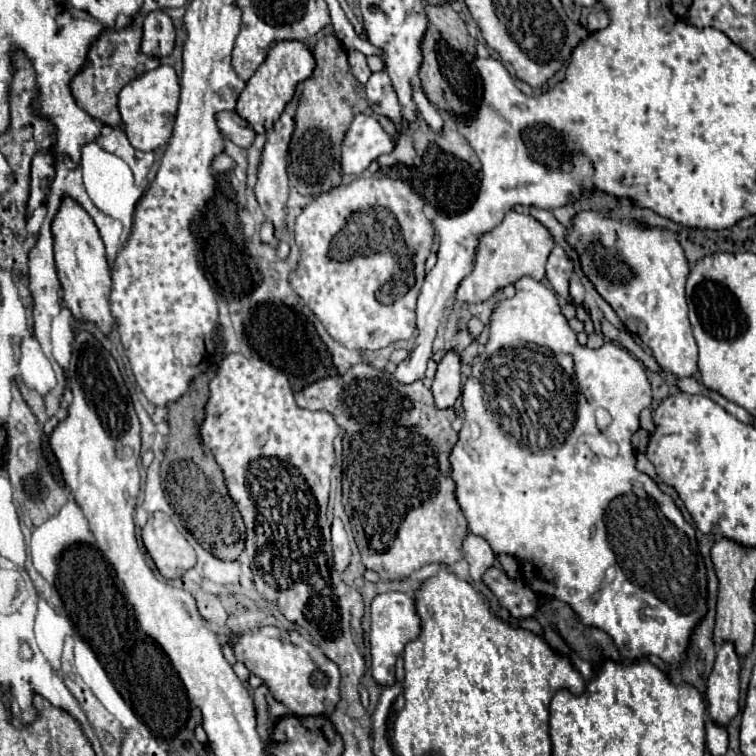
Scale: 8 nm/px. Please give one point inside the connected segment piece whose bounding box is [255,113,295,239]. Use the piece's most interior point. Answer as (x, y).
(272, 189)

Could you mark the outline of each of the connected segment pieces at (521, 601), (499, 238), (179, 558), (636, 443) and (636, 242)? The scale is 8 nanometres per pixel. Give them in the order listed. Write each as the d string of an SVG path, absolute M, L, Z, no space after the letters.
M487 569L483 583L493 591L501 607L507 609L513 619L527 619L537 611L537 595L523 581L511 581L501 569Z
M509 211L501 225L497 225L493 231L485 233L479 241L479 249L475 255L475 267L471 275L463 279L463 283L457 289L457 301L467 303L481 303L489 299L497 289L515 283L519 277L533 277L537 281L545 279L545 263L555 247L555 241L545 225L541 225L533 215Z
M157 511L149 517L141 537L145 549L165 579L179 579L187 569L195 567L197 559L193 547L163 511Z
M639 429L635 435L633 435L633 447L635 447L635 451L637 453L645 453L645 449L647 449L647 443L649 443L649 433L647 431L643 431L643 429Z
M585 211L575 215L573 227L569 233L569 243L577 249L581 267L585 275L591 279L599 295L615 309L623 325L639 335L639 339L653 351L655 361L663 371L673 373L675 377L693 377L697 375L697 343L691 333L689 317L687 317L687 301L685 284L689 265L681 245L677 243L677 235L667 229L645 229L633 221L613 221L595 211Z

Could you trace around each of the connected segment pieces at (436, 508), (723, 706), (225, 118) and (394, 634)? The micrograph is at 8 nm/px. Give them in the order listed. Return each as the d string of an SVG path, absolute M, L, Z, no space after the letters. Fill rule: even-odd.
M359 363L341 375L341 387L337 385L337 377L327 377L299 391L295 399L303 409L329 411L339 427L345 429L343 505L351 519L353 535L367 569L375 571L383 581L401 581L423 565L453 565L463 559L461 545L467 535L467 521L455 497L449 463L449 455L457 443L457 433L451 427L455 421L453 409L439 411L433 403L431 391L421 381L401 385L387 371L379 371L365 363Z
M731 641L721 643L715 659L715 667L707 677L707 699L709 715L713 721L727 725L739 711L739 681L741 679L741 659L735 653Z
M223 111L217 115L217 125L221 129L221 133L231 139L235 145L249 149L255 141L255 131L249 127L249 123L245 123L245 119L241 119L237 113L231 111Z
M389 591L389 593L381 593L375 597L375 601L371 603L369 645L371 645L371 657L373 657L371 673L379 687L391 687L395 683L395 661L397 661L399 653L403 651L403 647L409 641L417 639L419 633L421 633L421 617L417 615L413 595Z

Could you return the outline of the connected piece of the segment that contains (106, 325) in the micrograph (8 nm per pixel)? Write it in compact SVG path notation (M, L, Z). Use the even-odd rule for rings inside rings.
M65 197L61 201L59 213L53 219L51 231L55 237L55 263L67 309L75 321L89 321L97 325L103 335L109 335L113 329L113 317L109 309L109 293L113 283L109 263L105 259L105 247L93 219L71 197Z

